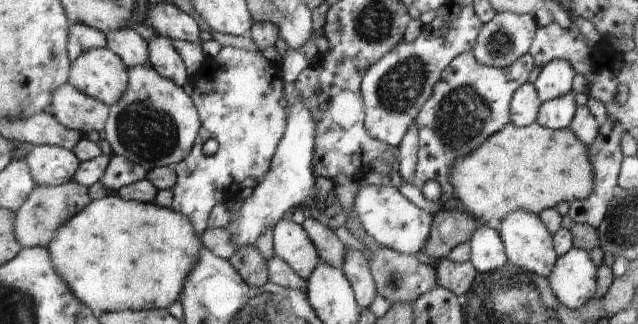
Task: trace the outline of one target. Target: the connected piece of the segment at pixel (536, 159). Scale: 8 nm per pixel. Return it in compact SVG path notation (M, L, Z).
M536 121L528 126L516 126L509 123L503 130L493 134L477 150L462 158L452 171L454 197L462 201L468 213L477 221L487 222L489 219L502 220L510 211L522 209L533 213L554 208L561 201L582 200L588 198L595 187L593 163L585 143L577 137L571 128L553 130L543 127Z

